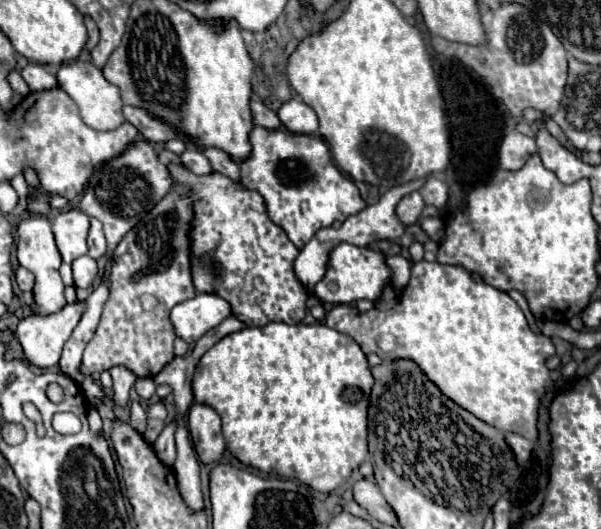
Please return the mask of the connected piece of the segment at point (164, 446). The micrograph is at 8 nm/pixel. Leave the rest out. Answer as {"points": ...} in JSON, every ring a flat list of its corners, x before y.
{"points":[[167,424,165,430,161,432,161,436,155,440,153,444,153,450,155,454,159,456,159,460,165,464,165,466,173,466,175,464,175,438,173,438,173,432,175,430,175,424]]}

